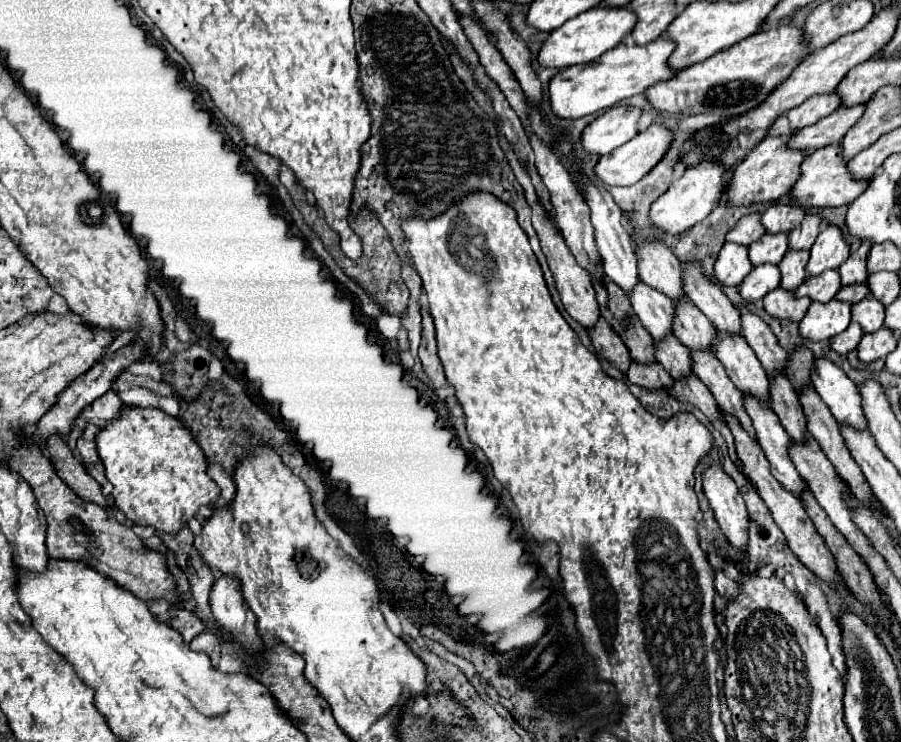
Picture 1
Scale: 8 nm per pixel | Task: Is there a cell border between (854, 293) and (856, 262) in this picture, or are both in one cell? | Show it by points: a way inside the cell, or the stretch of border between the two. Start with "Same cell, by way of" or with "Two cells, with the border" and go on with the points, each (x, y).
Two cells, with the border (843, 286), (849, 287), (850, 285), (862, 284), (863, 282), (865, 282)

